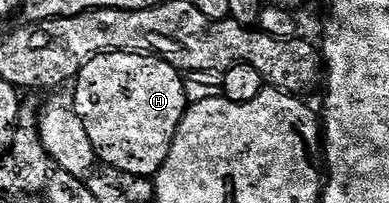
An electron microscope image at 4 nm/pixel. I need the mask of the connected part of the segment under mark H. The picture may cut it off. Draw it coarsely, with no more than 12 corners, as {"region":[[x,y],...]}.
{"region":[[114,50],[74,79],[97,159],[152,178],[190,105],[185,75]]}

